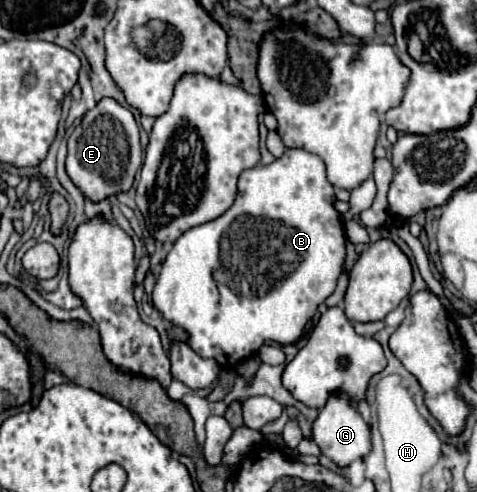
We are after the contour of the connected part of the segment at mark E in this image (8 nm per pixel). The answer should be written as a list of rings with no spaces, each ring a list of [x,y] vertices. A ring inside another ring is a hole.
[[[115,98],[99,100],[97,106],[83,116],[81,124],[69,136],[69,154],[65,162],[67,174],[93,202],[129,190],[137,170],[141,168],[141,162],[139,126],[135,116]]]

